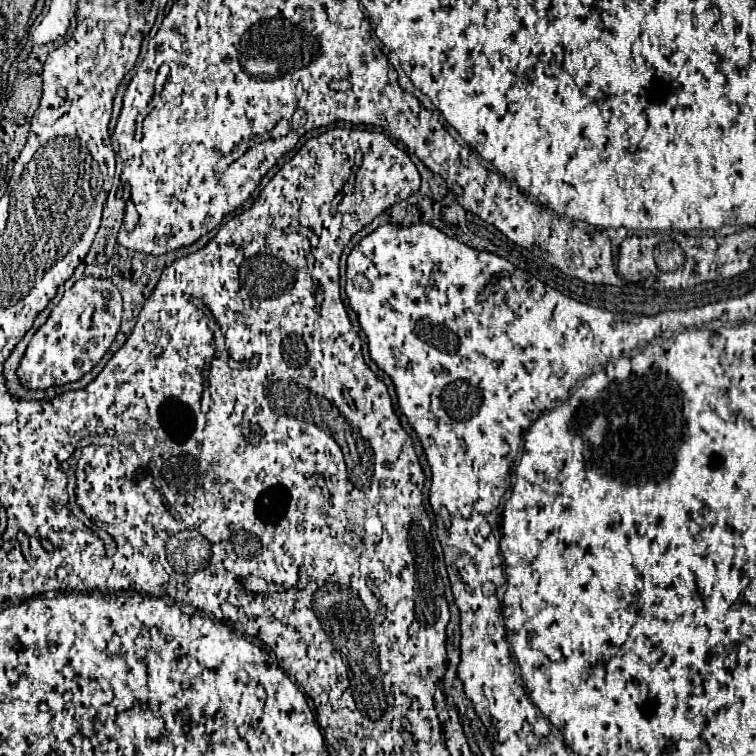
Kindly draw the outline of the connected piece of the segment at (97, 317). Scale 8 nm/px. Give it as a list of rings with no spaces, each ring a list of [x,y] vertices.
[[[84,277],[64,291],[48,321],[34,333],[18,367],[18,377],[28,389],[48,389],[86,375],[110,349],[122,319],[122,297],[110,279]]]

